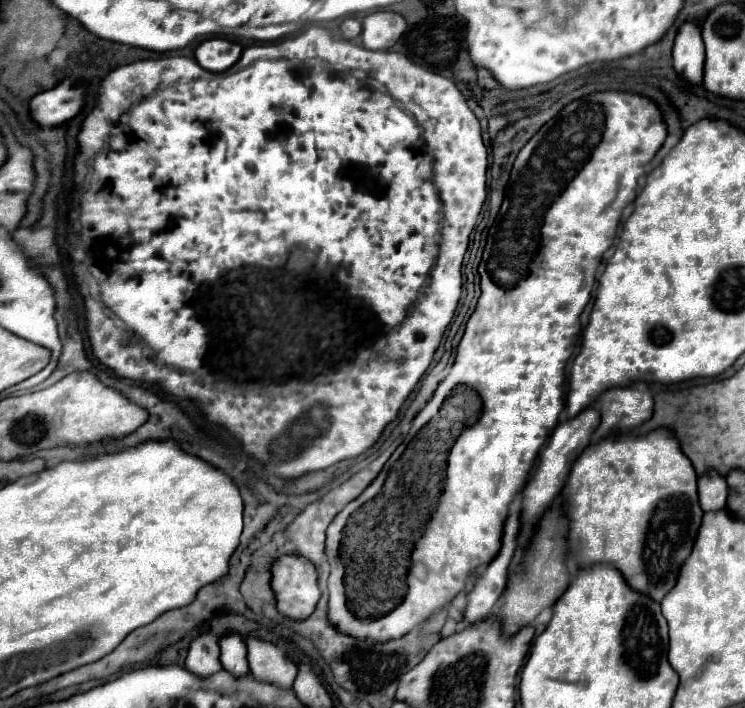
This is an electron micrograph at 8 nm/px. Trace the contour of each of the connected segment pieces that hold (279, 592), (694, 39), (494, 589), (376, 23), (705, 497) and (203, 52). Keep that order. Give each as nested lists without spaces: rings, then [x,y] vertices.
[[[301,554],[279,556],[271,568],[271,590],[275,594],[277,612],[281,616],[291,618],[291,620],[305,620],[313,614],[313,610],[321,598],[319,570],[315,568],[315,564],[309,558],[305,558]]]
[[[683,24],[673,46],[673,68],[691,86],[703,82],[705,48],[701,40],[701,28],[697,24]]]
[[[513,512],[509,514],[505,522],[505,532],[503,532],[503,546],[497,558],[483,570],[483,574],[477,578],[473,590],[467,594],[467,608],[465,608],[465,622],[473,624],[483,618],[487,618],[499,594],[505,590],[507,580],[509,580],[509,566],[513,560],[513,554],[517,550],[517,534],[519,534],[519,514]]]
[[[373,12],[363,18],[361,40],[367,50],[387,50],[405,30],[405,20],[395,12]]]
[[[707,472],[699,478],[699,504],[703,512],[719,512],[725,508],[727,482],[717,472]]]
[[[209,38],[203,40],[197,50],[197,62],[209,72],[225,72],[229,70],[243,54],[243,46],[229,38]]]

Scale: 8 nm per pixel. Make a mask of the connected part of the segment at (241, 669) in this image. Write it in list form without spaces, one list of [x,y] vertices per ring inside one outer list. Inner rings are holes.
[[[227,634],[219,640],[221,646],[221,664],[235,678],[243,678],[249,674],[247,664],[247,646],[239,634]]]

